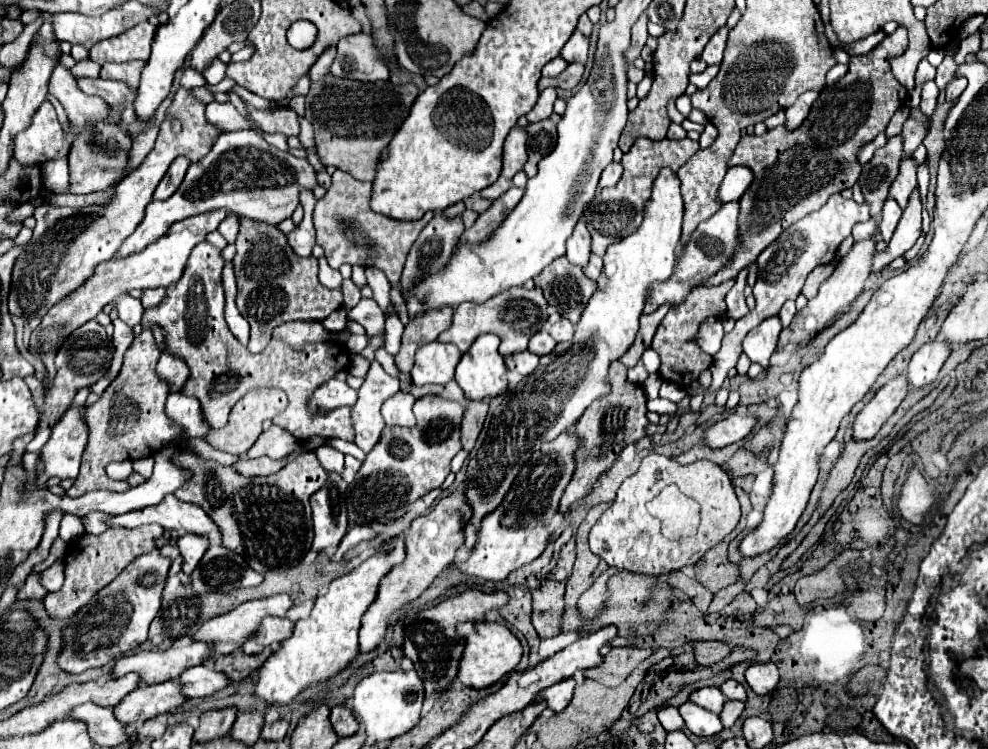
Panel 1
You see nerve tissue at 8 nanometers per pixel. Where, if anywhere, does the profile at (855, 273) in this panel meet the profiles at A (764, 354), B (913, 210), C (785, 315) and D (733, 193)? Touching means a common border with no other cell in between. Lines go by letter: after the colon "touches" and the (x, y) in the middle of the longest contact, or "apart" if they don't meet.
A: touches (778, 338)
B: touches (872, 261)
C: touches (791, 320)
D: apart

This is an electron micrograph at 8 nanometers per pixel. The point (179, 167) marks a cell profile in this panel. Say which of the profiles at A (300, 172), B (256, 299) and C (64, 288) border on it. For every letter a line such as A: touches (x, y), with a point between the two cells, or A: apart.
A: touches (176, 188)
B: apart
C: touches (167, 171)

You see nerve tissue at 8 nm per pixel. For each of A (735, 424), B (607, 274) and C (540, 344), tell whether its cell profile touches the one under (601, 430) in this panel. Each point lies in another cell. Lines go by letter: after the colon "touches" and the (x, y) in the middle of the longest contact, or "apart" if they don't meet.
A: apart
B: touches (600, 396)
C: apart

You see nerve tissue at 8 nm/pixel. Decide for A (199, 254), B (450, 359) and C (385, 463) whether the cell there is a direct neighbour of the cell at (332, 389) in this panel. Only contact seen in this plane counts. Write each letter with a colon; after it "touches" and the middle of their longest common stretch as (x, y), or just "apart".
A: touches (327, 411)
B: apart
C: apart

